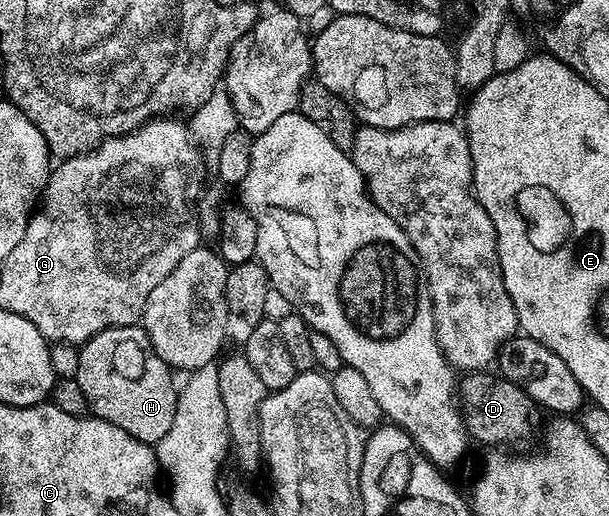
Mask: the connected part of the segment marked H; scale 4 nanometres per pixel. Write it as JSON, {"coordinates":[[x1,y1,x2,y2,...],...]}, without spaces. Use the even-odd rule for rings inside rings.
{"coordinates":[[142,326,107,327,102,333,87,339,79,351,74,377,78,385,82,385,82,393,86,393,89,412,95,418,110,421,110,425,118,425,118,429,126,429,130,437,143,443,155,445,162,437,166,437,170,425,174,425,178,387,177,384,172,384,173,369,158,357]]}

